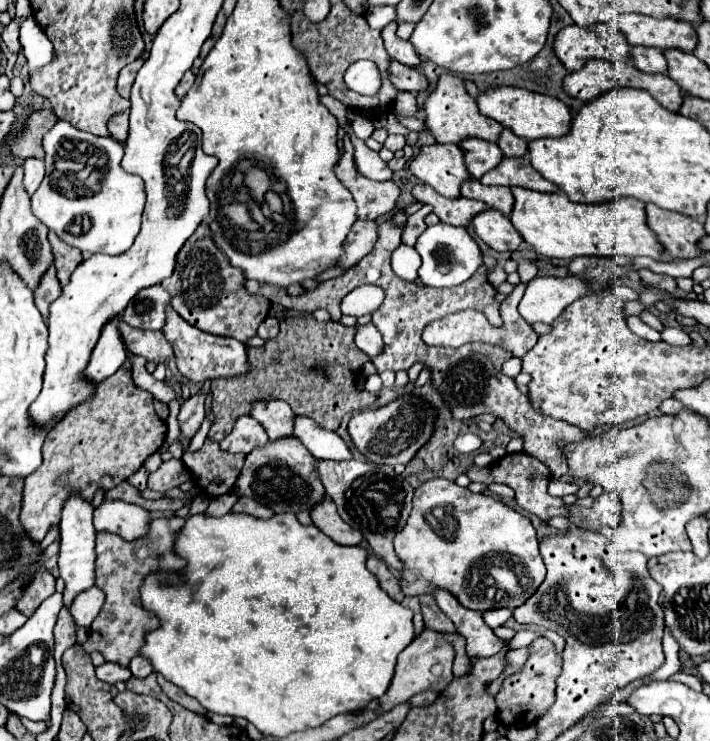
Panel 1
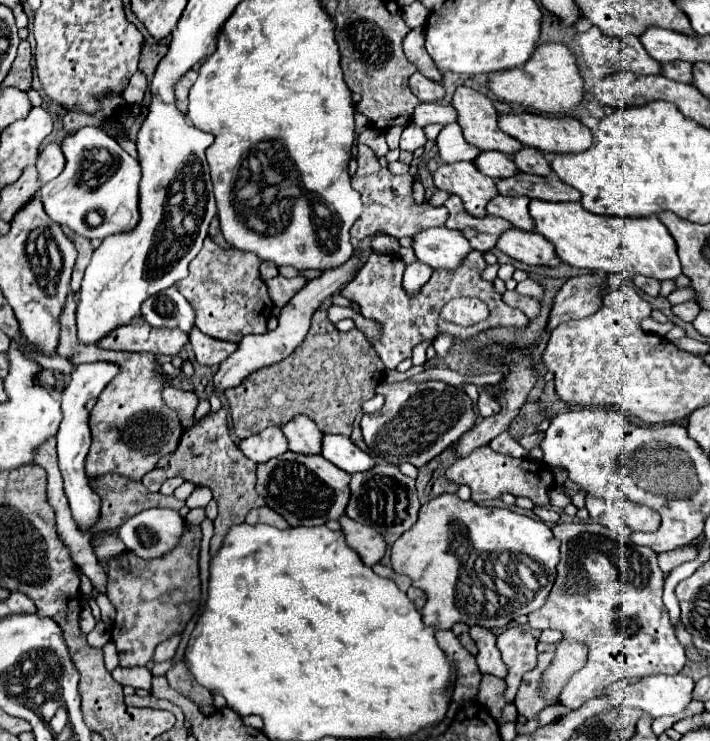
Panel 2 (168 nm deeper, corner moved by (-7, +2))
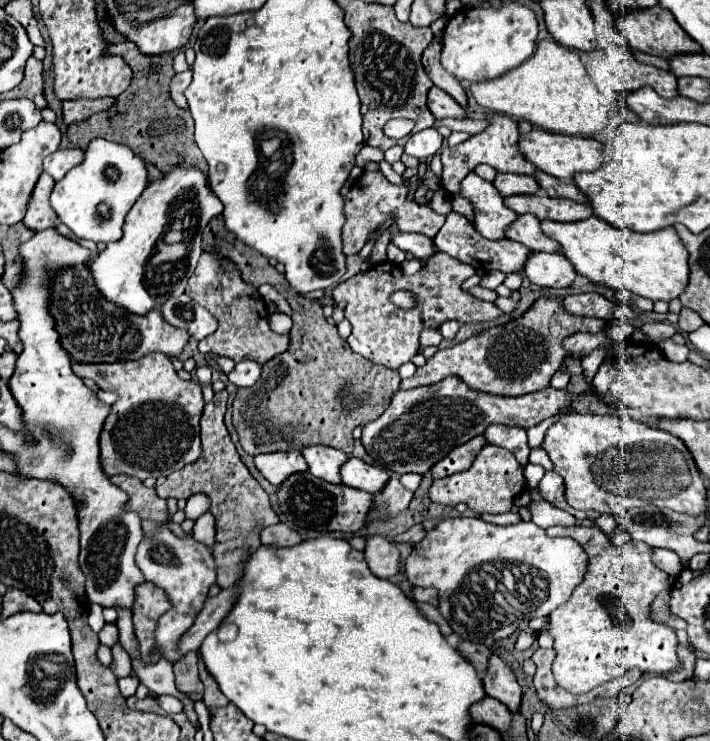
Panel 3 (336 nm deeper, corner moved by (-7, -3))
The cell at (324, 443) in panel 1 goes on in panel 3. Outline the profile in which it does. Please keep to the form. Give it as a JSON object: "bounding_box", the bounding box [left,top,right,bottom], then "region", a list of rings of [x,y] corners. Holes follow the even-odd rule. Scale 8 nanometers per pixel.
{"bounding_box":[341,457,389,493],"region":[[[349,457],[341,469],[341,479],[345,485],[355,487],[355,489],[363,489],[369,493],[375,493],[375,489],[383,489],[383,485],[387,483],[389,473],[385,469],[379,469],[375,465],[367,465],[365,461],[357,459],[357,457]]]}

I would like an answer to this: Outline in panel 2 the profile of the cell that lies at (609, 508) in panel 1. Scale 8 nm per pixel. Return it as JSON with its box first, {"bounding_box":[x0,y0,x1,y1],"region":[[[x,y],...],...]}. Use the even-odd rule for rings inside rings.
{"bounding_box":[621,500,659,532],"region":[[[627,500],[621,504],[623,504],[625,522],[633,532],[655,532],[659,528],[659,514],[653,508]]]}

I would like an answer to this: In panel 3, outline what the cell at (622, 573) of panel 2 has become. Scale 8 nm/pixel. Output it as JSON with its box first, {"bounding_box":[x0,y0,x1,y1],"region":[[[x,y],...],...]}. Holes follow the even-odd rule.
{"bounding_box":[539,527,679,695],"region":[[[549,527],[547,533],[551,537],[571,537],[579,541],[583,551],[587,553],[587,573],[583,581],[573,589],[567,603],[557,607],[547,615],[545,627],[539,631],[547,633],[555,639],[557,657],[553,661],[553,675],[559,687],[573,695],[583,695],[597,685],[613,681],[621,677],[629,669],[649,671],[649,673],[669,673],[679,665],[677,657],[677,635],[675,629],[651,619],[651,603],[659,595],[659,591],[669,589],[667,575],[653,565],[651,547],[631,541],[625,547],[613,545],[613,541],[599,527]]]}

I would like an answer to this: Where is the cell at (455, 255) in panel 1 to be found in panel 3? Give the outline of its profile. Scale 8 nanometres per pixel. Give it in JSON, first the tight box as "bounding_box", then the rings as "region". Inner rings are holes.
{"bounding_box":[393,233,435,261],"region":[[[395,233],[393,235],[393,243],[399,249],[403,249],[405,253],[411,253],[419,261],[425,261],[425,259],[429,259],[429,257],[435,255],[433,239],[423,237],[419,233]]]}

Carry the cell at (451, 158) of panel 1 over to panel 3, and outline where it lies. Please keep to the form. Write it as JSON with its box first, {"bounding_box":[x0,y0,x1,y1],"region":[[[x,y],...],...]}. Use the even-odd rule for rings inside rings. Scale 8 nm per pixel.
{"bounding_box":[461,173,517,239],"region":[[[469,173],[461,181],[461,197],[469,199],[475,215],[475,229],[487,239],[505,237],[503,229],[511,225],[517,213],[511,213],[503,205],[503,195],[493,187],[493,183],[481,179],[477,173]]]}

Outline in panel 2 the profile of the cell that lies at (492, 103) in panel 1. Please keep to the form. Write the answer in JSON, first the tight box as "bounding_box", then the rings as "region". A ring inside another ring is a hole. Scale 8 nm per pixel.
{"bounding_box":[499,112,593,154],"region":[[[521,112],[521,114],[499,116],[499,128],[509,136],[513,136],[515,140],[519,140],[523,146],[531,146],[549,154],[579,154],[591,148],[593,144],[591,130],[571,116],[541,116]]]}

